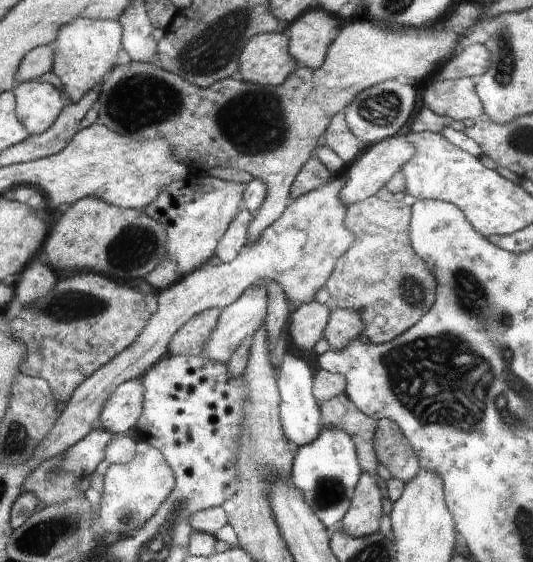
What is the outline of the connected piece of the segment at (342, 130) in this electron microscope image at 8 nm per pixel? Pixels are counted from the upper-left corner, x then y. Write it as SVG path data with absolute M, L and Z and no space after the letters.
M344 111L337 113L325 133L326 145L328 145L345 164L350 164L356 160L356 156L364 148L364 145L354 136L354 133L348 128Z

